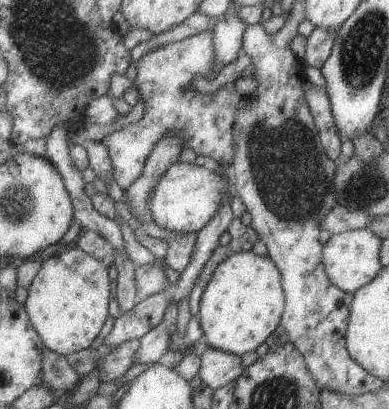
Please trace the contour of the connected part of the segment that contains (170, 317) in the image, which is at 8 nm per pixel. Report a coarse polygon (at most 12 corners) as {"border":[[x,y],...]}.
{"border":[[170,301],[162,323],[142,335],[134,364],[157,363],[169,351],[177,304]]}

